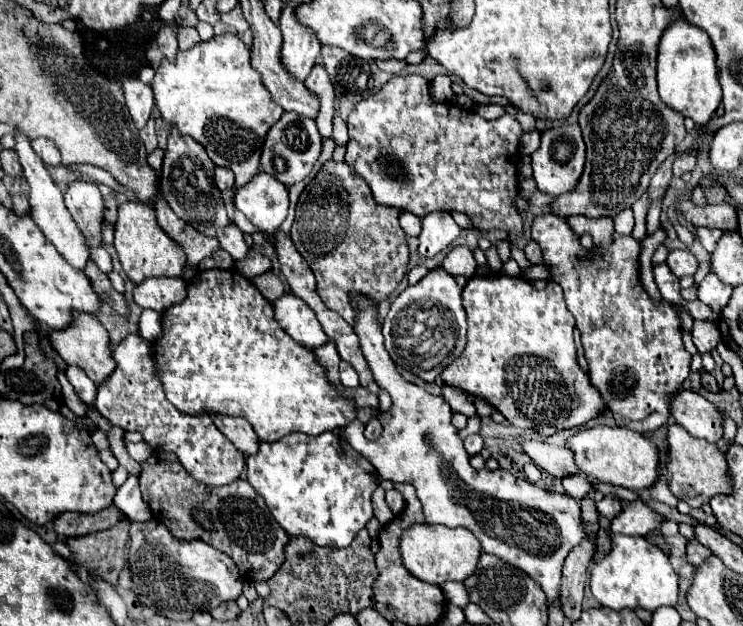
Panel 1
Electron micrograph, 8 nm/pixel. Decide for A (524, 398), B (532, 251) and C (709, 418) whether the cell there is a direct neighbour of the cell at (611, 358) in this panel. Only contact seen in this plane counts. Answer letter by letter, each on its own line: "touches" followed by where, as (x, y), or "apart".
A: touches (565, 300)
B: touches (539, 247)
C: touches (669, 402)

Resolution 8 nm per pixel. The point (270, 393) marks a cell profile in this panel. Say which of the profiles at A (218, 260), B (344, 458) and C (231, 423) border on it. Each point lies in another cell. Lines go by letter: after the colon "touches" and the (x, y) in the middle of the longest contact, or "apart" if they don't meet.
A: touches (215, 267)
B: touches (295, 433)
C: touches (240, 416)

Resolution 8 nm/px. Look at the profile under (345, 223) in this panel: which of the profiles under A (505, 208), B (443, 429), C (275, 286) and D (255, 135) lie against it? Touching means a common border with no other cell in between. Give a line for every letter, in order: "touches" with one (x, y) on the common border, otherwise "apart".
A: touches (369, 187)
B: touches (353, 305)
C: apart
D: apart

